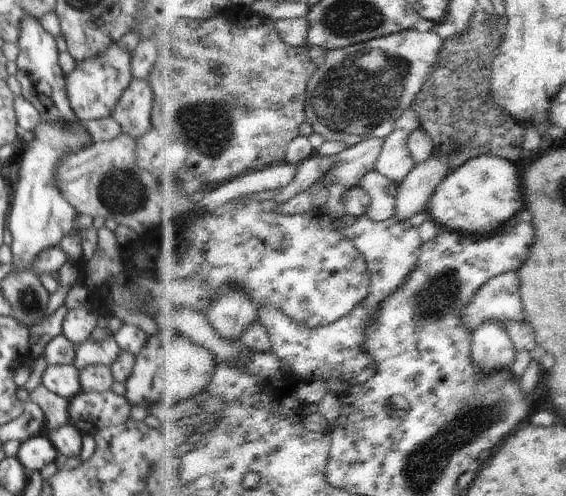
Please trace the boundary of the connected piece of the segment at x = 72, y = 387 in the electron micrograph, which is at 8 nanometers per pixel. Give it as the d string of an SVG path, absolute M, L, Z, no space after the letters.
M75 365L47 366L41 378L47 390L70 399L82 390L79 373Z

